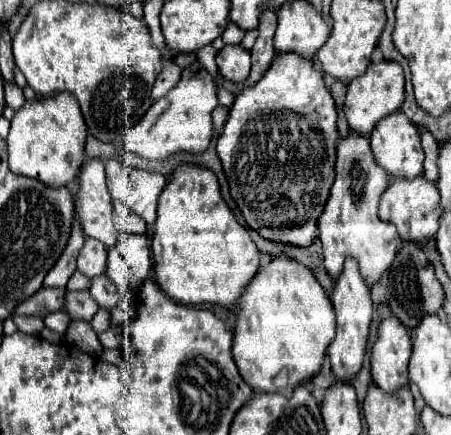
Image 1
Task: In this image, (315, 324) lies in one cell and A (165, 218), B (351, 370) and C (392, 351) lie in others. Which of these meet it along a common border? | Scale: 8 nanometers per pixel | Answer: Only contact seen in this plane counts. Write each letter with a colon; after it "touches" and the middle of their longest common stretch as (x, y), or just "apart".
A: touches (248, 284)
B: touches (335, 324)
C: apart

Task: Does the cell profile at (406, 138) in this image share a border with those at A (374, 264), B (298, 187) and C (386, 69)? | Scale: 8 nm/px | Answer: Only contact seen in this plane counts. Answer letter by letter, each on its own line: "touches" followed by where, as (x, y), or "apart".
A: touches (375, 160)
B: apart
C: touches (381, 120)

